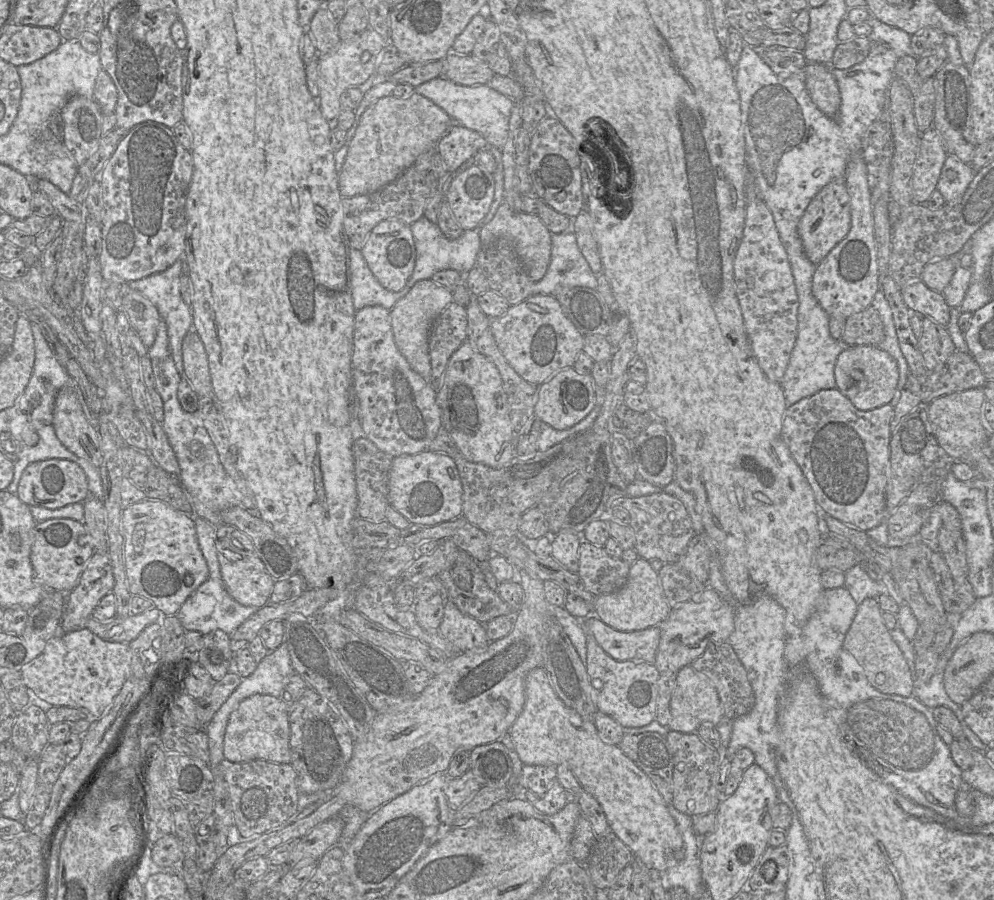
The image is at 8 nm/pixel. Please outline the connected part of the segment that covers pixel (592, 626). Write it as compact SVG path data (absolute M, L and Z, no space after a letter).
M594 614L586 617L583 626L613 659L617 661L640 659L654 664L660 641L658 626L636 631L619 631L605 624Z

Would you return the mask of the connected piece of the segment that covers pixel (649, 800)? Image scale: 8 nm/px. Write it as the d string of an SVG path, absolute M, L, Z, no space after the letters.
M543 666L533 668L525 680L525 704L508 731L517 754L524 765L563 765L576 776L585 791L602 807L609 826L619 839L632 851L634 858L644 867L664 873L684 857L684 844L668 806L650 778L629 759L618 745L603 742L593 720L584 719L567 707L552 689Z

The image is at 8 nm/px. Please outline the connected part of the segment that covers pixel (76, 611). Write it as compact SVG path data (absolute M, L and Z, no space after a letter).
M95 552L78 585L67 593L59 632L68 633L84 628L94 608L105 595L112 592L114 584L107 552Z

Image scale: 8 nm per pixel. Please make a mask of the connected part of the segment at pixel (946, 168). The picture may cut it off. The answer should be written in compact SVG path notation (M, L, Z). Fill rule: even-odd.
M947 155L936 190L941 193L946 203L956 201L965 192L976 172L969 164Z

